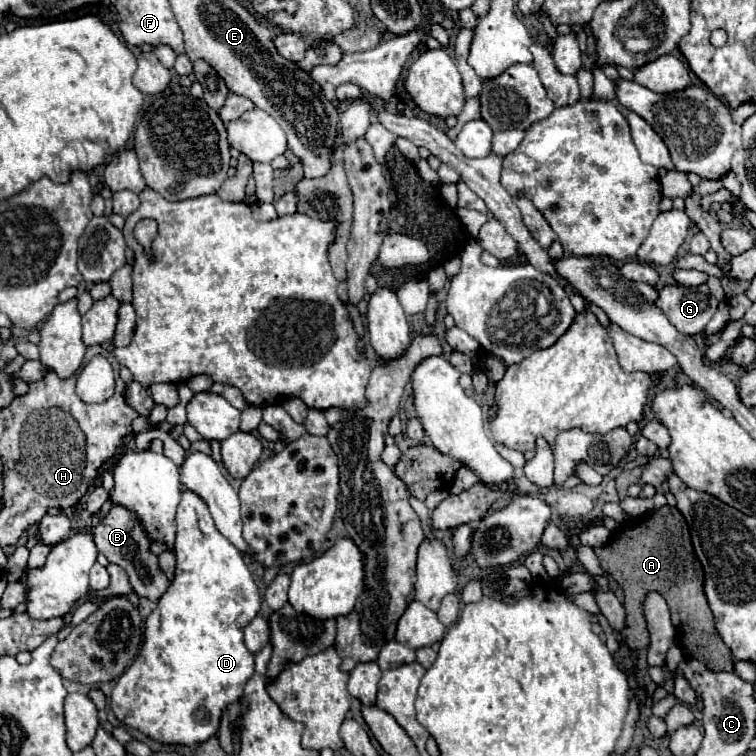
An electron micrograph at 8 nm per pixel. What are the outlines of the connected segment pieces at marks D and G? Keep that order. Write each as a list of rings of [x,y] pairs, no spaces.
[[[183,493],[175,521],[177,537],[173,551],[177,565],[173,581],[145,621],[145,641],[137,659],[119,677],[111,691],[111,711],[119,721],[139,729],[155,741],[199,745],[217,735],[223,709],[239,701],[243,685],[253,675],[255,659],[245,647],[243,629],[259,613],[261,595],[243,555],[217,531],[207,505],[197,493]]]
[[[707,285],[699,287],[663,287],[659,291],[657,305],[667,313],[669,321],[677,327],[677,331],[685,335],[703,333],[705,325],[717,311],[717,297],[711,295]]]

